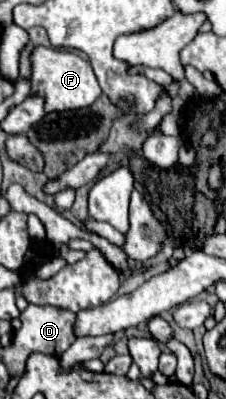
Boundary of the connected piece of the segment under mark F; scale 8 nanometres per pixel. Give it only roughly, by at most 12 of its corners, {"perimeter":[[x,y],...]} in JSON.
{"perimeter":[[35,48],[31,88],[47,112],[89,108],[101,86],[87,60]]}

